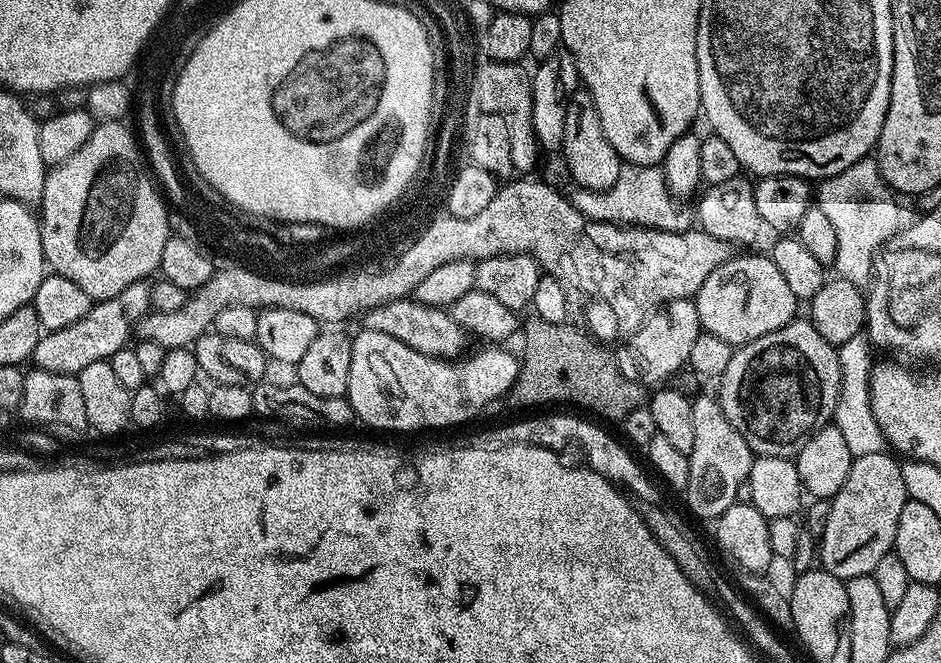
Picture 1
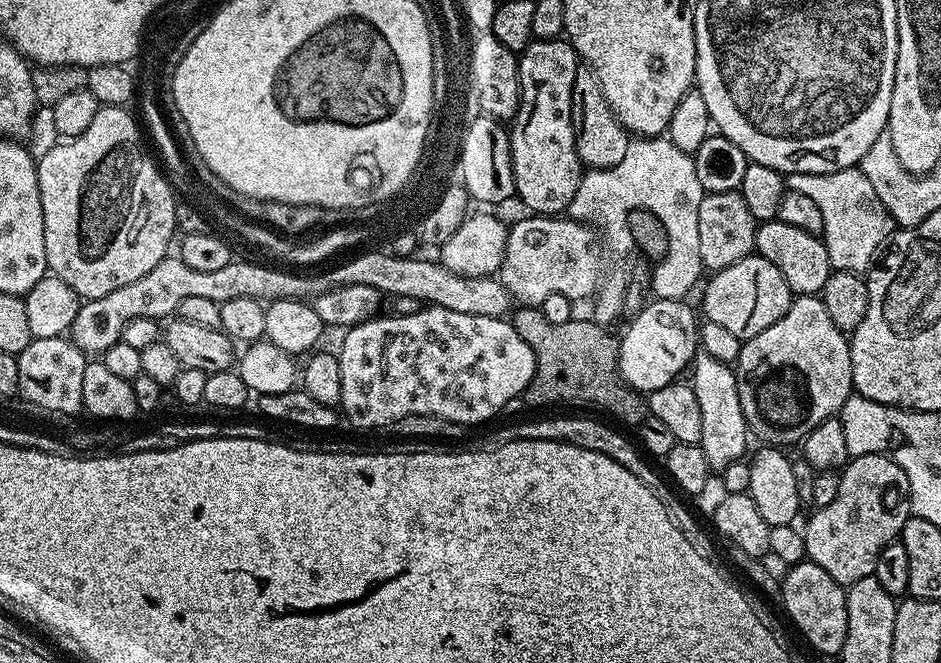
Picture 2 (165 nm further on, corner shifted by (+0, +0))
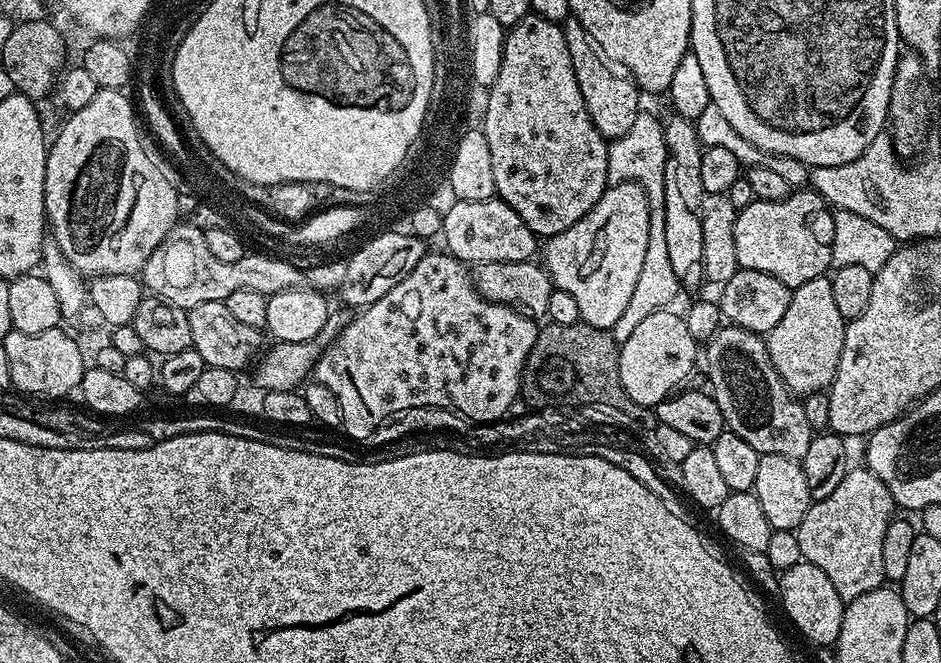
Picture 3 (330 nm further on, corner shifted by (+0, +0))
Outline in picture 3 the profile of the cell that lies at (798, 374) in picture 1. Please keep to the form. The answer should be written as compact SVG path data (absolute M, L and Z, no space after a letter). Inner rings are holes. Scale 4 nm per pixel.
M827 275L810 278L810 282L794 289L790 306L786 306L786 314L782 314L782 322L766 333L766 343L774 370L778 370L784 385L797 397L832 387L838 358L842 358L845 327L846 321L838 314L832 281Z

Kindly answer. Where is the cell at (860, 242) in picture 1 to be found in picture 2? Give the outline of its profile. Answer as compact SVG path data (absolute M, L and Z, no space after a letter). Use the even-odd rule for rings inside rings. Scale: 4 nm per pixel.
M859 167L830 174L789 172L786 176L786 188L789 192L806 194L818 206L824 227L822 239L833 269L837 272L867 273L878 253L889 243L894 231L894 221L886 206L882 206L878 194L874 194L874 186L870 186Z

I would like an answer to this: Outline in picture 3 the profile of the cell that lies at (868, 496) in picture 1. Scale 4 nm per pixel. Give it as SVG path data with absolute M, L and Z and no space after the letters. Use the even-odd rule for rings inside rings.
M867 466L849 467L842 482L839 483L825 500L817 500L806 510L806 518L794 530L798 538L798 546L802 546L802 554L807 563L818 566L826 578L834 585L834 590L846 602L854 598L862 598L862 594L870 594L870 590L881 587L885 583L882 570L882 537L886 535L886 526L894 519L897 511L890 490Z

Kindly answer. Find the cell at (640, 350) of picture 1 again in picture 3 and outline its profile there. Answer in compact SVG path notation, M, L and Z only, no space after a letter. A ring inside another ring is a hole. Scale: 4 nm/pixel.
M676 310L655 312L650 314L650 318L642 318L634 334L630 334L619 349L622 386L638 407L649 410L673 395L683 385L680 383L691 374L692 367L698 364L698 342L690 338L684 317Z

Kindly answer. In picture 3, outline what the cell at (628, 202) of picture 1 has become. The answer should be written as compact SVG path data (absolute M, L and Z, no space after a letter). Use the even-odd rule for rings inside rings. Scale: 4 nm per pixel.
M642 110L630 125L630 131L622 138L611 141L608 146L608 179L612 184L625 184L628 180L640 184L646 190L650 214L650 236L662 234L666 228L664 218L664 183L666 182L666 138L661 117L648 110Z

